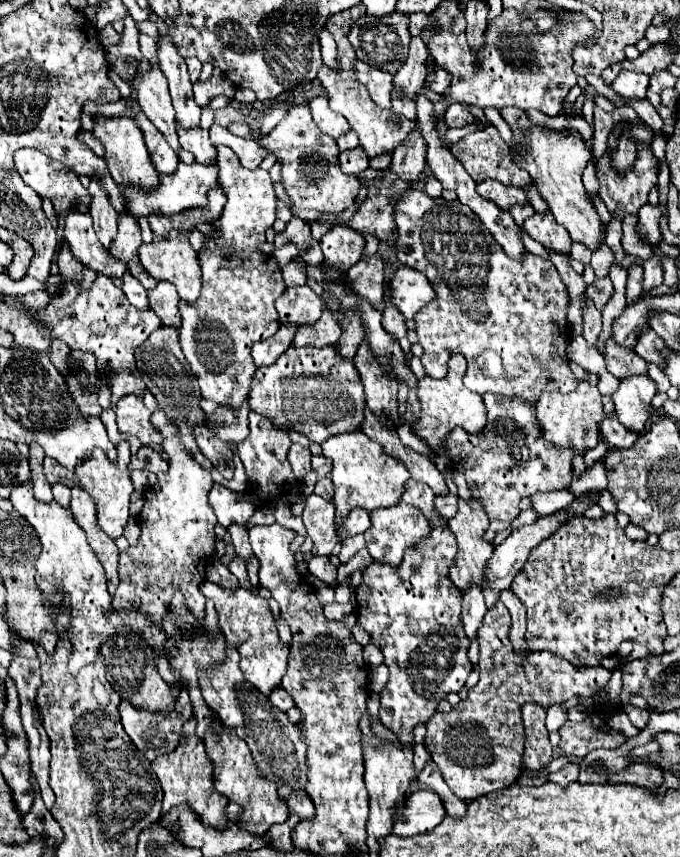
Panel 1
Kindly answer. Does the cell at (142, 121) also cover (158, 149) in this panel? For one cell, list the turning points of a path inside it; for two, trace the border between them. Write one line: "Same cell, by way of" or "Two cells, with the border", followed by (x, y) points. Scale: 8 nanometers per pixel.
Same cell, by way of (162, 144)

